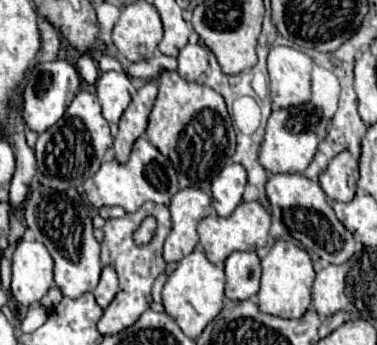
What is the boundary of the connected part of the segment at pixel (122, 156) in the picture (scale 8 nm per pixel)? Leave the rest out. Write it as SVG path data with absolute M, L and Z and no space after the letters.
M150 80L142 88L138 88L130 106L124 110L124 114L120 118L120 124L118 124L118 134L114 138L114 158L116 158L116 162L128 162L134 140L146 130L148 114L154 106L156 94L158 94L158 84L154 80Z

